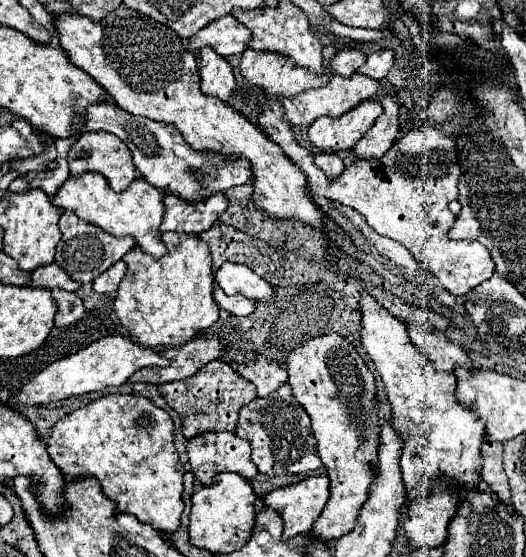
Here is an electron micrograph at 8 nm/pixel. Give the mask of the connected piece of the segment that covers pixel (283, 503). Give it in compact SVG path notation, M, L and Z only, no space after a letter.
M312 475L292 485L270 491L264 503L276 509L284 519L282 539L310 531L330 499L330 481L326 475Z

